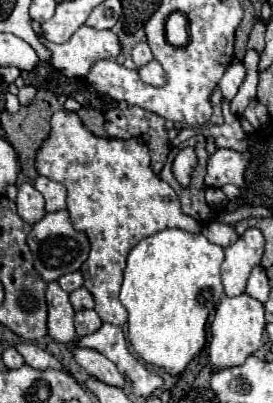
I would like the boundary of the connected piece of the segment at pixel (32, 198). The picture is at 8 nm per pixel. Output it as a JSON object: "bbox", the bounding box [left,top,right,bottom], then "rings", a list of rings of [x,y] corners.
{"bbox":[16,183,46,225],"rings":[[[22,183],[18,187],[16,205],[18,205],[18,215],[30,225],[40,221],[44,217],[44,213],[46,213],[44,211],[44,197],[30,183]]]}

